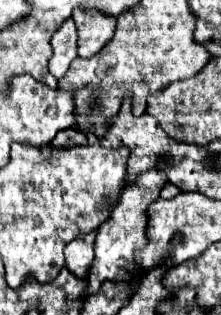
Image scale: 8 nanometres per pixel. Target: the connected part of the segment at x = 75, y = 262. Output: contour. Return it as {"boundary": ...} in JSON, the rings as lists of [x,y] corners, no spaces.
{"boundary":[[[94,231],[74,239],[72,243],[68,243],[68,247],[64,249],[66,255],[66,267],[80,279],[86,279],[94,261]]]}

